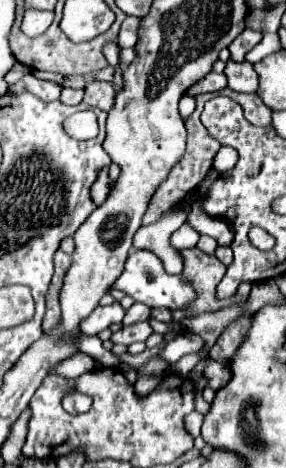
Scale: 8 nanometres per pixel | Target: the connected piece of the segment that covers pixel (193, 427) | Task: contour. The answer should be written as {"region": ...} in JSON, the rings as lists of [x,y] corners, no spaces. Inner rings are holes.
{"region":[[[192,411],[192,413],[188,413],[188,417],[184,419],[184,423],[186,423],[186,429],[188,429],[188,433],[190,433],[192,437],[200,437],[202,419],[204,419],[204,415],[202,415],[202,413],[198,413],[198,411]]]}

